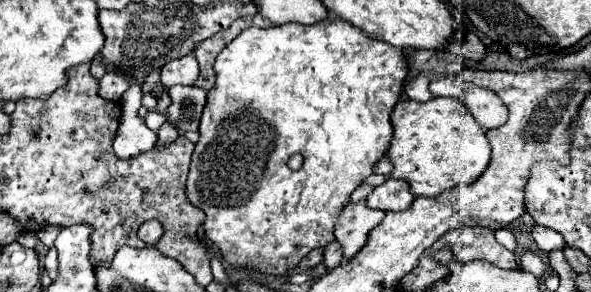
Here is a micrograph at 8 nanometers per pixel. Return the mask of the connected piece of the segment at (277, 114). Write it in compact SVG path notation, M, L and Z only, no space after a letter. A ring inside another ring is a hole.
M336 16L326 18L320 24L312 26L300 26L300 24L284 24L284 26L270 26L270 28L248 28L242 32L242 36L234 38L216 58L214 64L216 72L216 84L208 92L208 100L200 118L200 140L194 146L192 152L192 164L190 174L186 182L186 196L190 204L200 208L206 214L206 220L202 222L204 236L212 242L214 248L220 250L220 258L228 262L230 266L244 268L244 270L256 270L262 274L282 276L292 272L298 262L314 248L324 248L334 240L334 224L338 220L340 210L350 200L350 194L372 174L372 168L378 160L384 158L390 140L392 140L392 124L390 114L400 98L400 90L404 86L408 66L402 50L384 44L382 40L368 38L362 30L354 28L350 22L344 22ZM292 154L300 154L304 158L300 170L290 170L288 160Z

